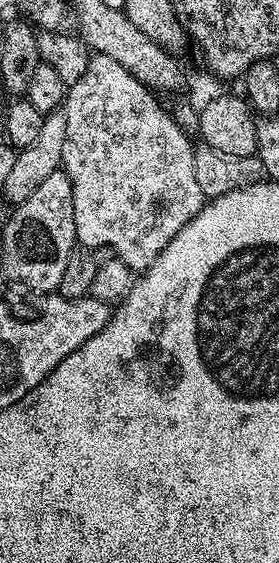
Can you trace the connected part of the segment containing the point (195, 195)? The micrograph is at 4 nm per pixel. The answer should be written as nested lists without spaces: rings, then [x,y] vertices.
[[[100,53],[89,57],[85,75],[70,85],[65,93],[67,118],[65,119],[65,147],[63,148],[61,169],[67,174],[69,183],[73,187],[73,223],[75,224],[76,242],[88,251],[93,251],[102,245],[106,249],[112,249],[116,258],[125,262],[132,271],[149,268],[157,259],[157,255],[161,255],[163,248],[173,239],[173,235],[177,235],[177,231],[181,231],[181,227],[185,227],[185,223],[189,223],[189,219],[196,217],[205,204],[203,192],[197,183],[197,174],[193,171],[195,145],[183,134],[182,129],[184,128],[175,120],[174,116],[170,112],[166,113],[159,106],[158,99],[160,100],[148,86],[142,85],[128,69],[121,67],[121,63],[117,63],[117,59],[109,59],[109,55]]]

